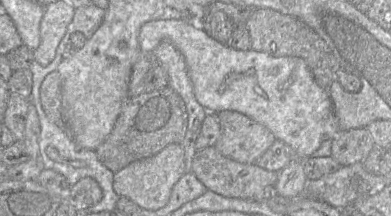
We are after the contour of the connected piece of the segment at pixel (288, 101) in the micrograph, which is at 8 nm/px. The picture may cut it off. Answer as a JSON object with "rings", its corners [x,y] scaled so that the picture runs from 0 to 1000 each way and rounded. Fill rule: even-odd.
{"rings":[[[478,79],[379,97],[363,116],[353,167],[358,236],[384,245],[417,190],[437,199],[471,264],[481,343],[494,394],[501,463],[529,519],[573,509],[624,528],[678,583],[708,648],[731,662],[752,704],[752,736],[711,810],[698,875],[703,903],[747,926],[770,907],[790,838],[777,801],[777,745],[834,648],[852,648],[870,611],[864,556],[836,417],[821,407],[783,287],[765,264],[701,264],[652,231],[604,231],[540,176],[499,97]]]}

